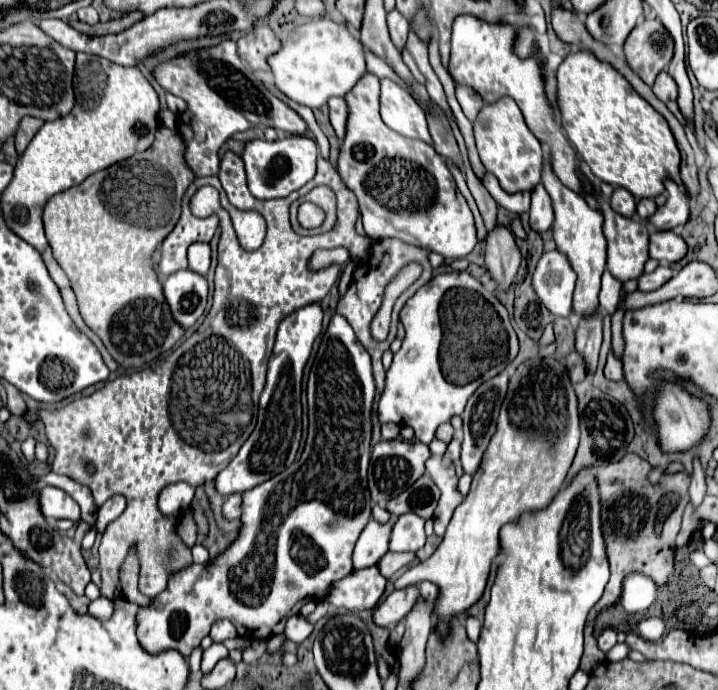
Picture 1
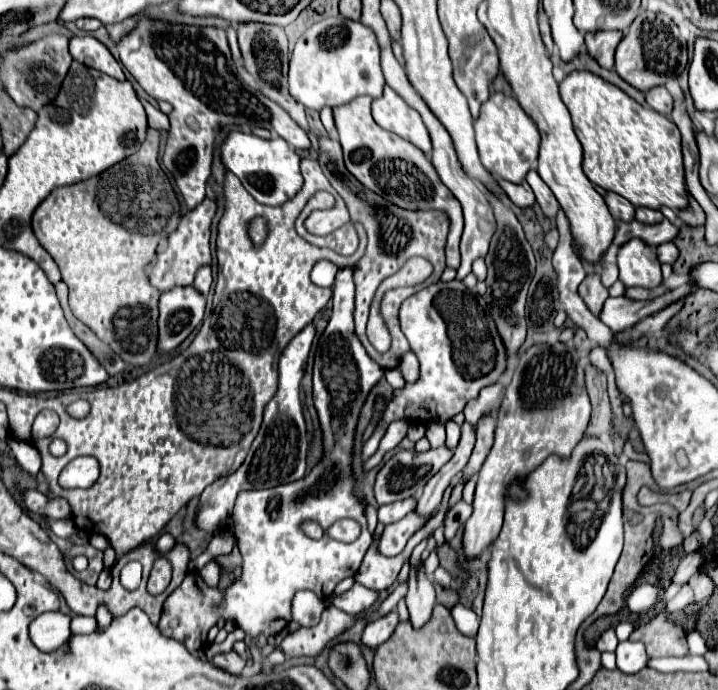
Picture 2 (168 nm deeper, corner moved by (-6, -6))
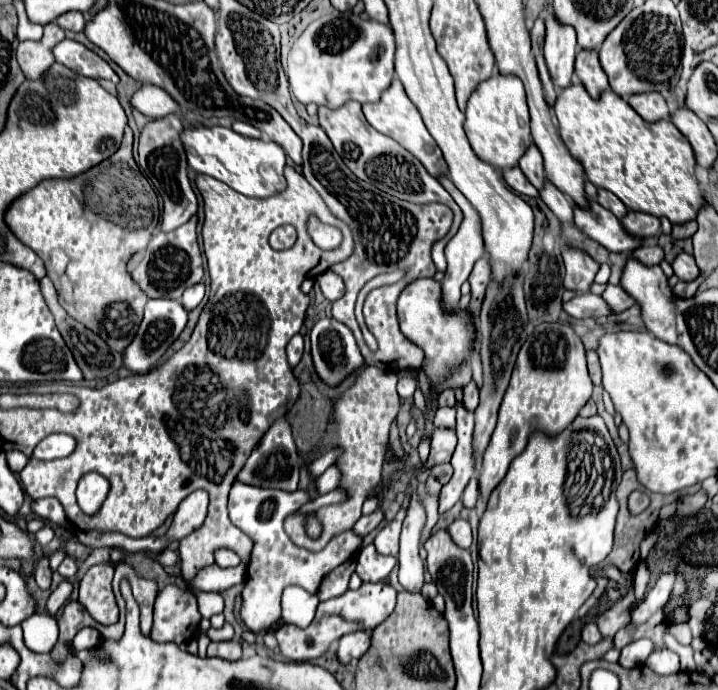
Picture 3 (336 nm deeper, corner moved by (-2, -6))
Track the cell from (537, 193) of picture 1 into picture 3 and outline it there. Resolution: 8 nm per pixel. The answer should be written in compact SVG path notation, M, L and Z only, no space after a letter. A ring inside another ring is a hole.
M535 143L525 151L525 155L523 155L521 161L519 161L519 167L525 171L525 175L529 177L529 181L531 181L537 189L543 189L543 183L545 183L545 167L543 167L541 151L537 149Z

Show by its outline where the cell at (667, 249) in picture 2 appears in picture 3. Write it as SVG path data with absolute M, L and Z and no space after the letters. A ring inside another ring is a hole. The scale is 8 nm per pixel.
M649 245L649 247L637 247L631 251L631 257L637 259L639 263L645 263L647 267L651 265L659 265L663 261L663 249L657 245Z

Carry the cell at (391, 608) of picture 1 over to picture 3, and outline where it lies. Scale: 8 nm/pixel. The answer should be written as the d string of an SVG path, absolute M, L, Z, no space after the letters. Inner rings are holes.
M359 631L359 633L347 633L339 639L339 647L337 647L337 659L339 663L347 665L357 661L367 649L369 649L369 633L371 631Z

